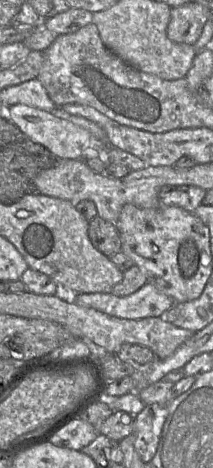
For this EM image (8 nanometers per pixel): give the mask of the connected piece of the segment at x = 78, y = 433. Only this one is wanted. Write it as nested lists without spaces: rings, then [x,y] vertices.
[[[76,419],[54,433],[47,442],[73,450],[81,451],[97,437],[97,428],[91,423]]]

